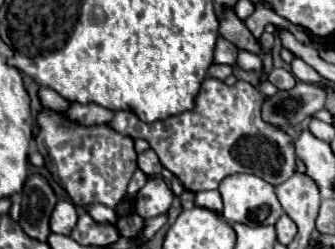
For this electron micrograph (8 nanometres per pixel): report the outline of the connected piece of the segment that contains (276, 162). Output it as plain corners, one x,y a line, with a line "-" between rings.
205,79
201,83
201,89
195,97
195,107
191,111
183,111
179,115
155,123
143,123
131,111
117,111
107,125
121,135
129,135
131,139
145,139
151,145
151,149
159,155
163,167
175,173
183,187
193,193
217,189
221,179
233,173
251,173
277,187
295,173
295,143
285,131
275,131
275,127
267,127
267,123
263,123
263,117
259,115
261,105
263,95
251,83
239,81
229,87
219,79

